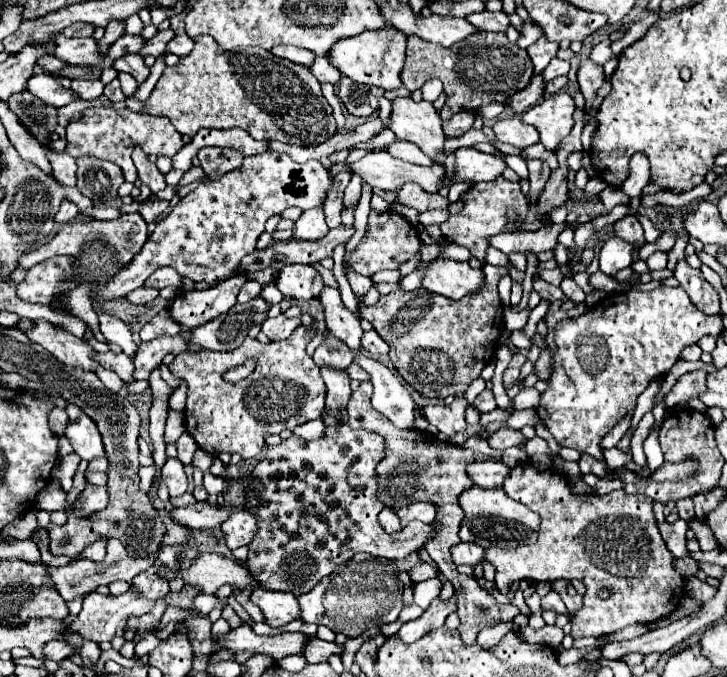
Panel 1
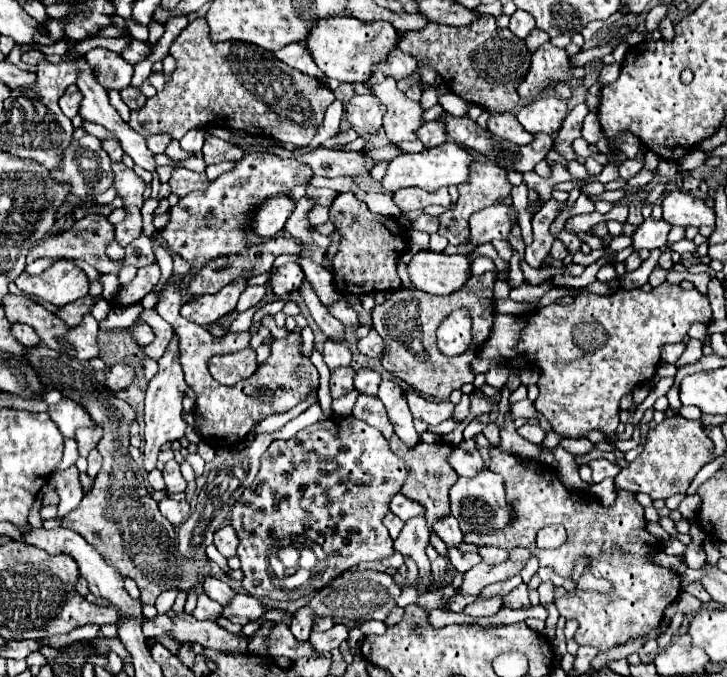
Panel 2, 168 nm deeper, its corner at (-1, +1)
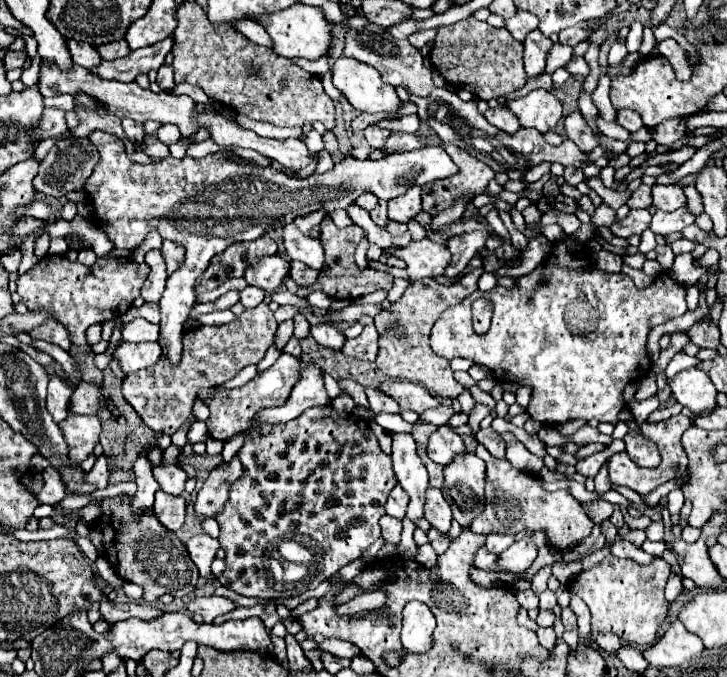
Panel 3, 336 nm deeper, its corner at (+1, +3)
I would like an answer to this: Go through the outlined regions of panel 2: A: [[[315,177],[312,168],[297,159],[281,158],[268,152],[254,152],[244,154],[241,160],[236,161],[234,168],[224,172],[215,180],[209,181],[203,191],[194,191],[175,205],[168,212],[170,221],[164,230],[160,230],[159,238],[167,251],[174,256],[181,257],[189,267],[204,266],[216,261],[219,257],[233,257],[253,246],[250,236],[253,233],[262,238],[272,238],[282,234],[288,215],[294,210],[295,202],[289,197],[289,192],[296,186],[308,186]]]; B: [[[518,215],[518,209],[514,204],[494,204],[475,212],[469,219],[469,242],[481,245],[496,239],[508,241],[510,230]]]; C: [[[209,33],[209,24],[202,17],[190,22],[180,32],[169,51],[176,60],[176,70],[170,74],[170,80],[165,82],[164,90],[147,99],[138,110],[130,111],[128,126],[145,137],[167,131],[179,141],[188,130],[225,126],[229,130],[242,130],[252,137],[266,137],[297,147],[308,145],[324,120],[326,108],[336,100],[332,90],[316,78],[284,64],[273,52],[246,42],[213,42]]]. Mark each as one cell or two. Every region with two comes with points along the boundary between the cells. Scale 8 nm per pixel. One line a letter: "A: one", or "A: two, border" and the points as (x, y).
A: two, border (288, 193), (280, 193), (262, 205), (253, 221), (254, 232)
B: one
C: one

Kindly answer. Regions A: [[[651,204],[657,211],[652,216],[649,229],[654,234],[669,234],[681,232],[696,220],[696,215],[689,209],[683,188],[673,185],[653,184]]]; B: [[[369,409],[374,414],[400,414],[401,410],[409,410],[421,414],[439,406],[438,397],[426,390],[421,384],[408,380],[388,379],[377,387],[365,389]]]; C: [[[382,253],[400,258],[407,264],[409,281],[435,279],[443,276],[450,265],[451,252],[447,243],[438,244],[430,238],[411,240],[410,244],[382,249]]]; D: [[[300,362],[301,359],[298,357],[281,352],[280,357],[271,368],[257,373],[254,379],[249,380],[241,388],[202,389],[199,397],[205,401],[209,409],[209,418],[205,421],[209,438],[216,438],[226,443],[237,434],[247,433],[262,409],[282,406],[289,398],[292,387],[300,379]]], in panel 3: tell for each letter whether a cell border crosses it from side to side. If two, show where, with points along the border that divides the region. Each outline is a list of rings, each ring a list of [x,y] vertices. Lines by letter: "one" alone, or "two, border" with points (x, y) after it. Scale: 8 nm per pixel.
A: two, border (686, 205), (683, 204), (678, 209), (672, 211), (657, 209)
B: two, border (376, 388), (392, 398), (401, 409)
C: one
D: one

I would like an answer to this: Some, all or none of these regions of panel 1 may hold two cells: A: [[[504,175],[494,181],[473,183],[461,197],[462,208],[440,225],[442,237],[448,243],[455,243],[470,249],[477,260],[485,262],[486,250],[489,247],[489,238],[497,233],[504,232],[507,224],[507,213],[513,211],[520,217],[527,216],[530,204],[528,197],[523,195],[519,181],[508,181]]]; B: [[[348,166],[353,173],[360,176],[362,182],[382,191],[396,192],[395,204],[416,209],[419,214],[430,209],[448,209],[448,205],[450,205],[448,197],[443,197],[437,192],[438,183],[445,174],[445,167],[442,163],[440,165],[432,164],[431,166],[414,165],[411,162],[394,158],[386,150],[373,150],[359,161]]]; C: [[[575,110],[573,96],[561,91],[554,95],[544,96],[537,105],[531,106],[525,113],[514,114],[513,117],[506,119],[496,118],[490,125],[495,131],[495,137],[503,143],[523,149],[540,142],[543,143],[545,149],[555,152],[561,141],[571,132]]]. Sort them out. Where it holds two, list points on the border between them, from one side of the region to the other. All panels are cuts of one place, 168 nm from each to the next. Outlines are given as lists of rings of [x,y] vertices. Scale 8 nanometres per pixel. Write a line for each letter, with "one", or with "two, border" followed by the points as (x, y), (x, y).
A: one
B: two, border (396, 192), (410, 181), (415, 182), (429, 192), (436, 192)
C: two, border (519, 115), (524, 122), (534, 128), (539, 135), (540, 141)

